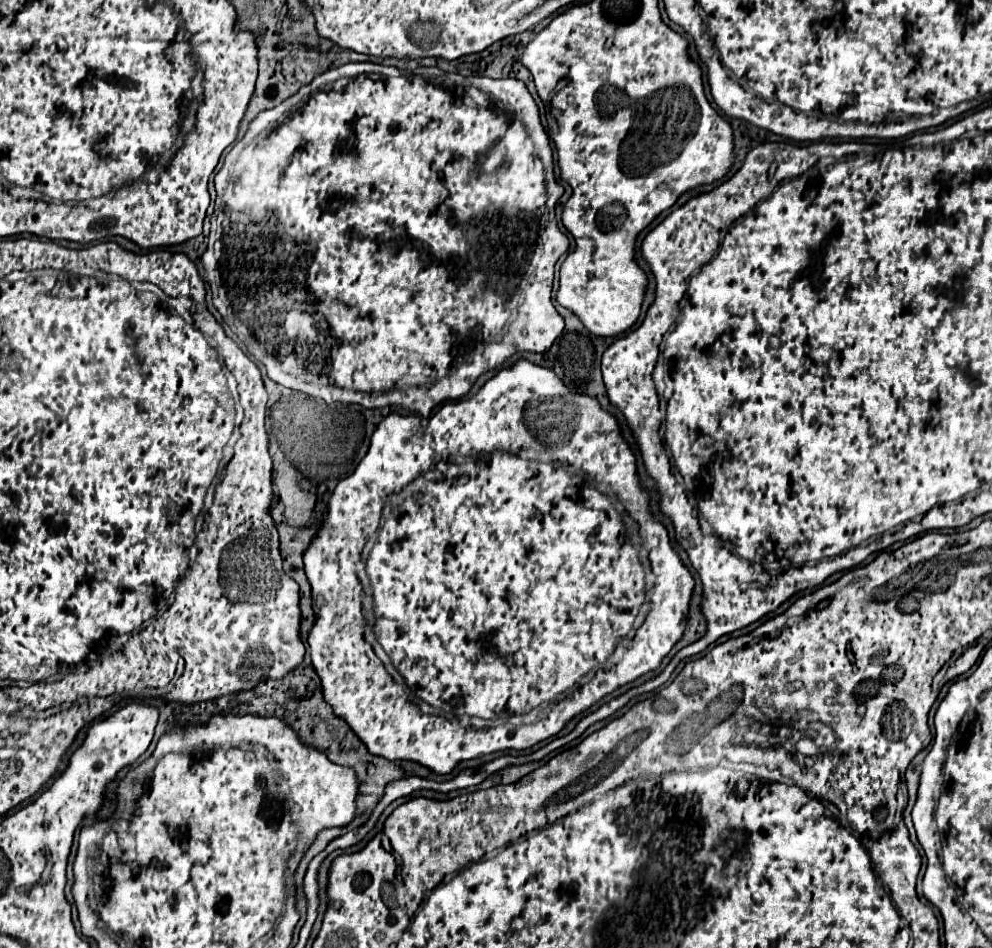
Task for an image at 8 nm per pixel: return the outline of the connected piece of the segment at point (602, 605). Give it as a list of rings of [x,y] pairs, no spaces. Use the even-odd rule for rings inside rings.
[[[518,361],[518,363],[516,363],[516,365],[512,365],[512,367],[508,367],[508,369],[502,369],[502,371],[498,371],[498,373],[496,373],[496,375],[494,375],[494,377],[492,377],[492,379],[488,379],[488,381],[486,381],[486,383],[484,383],[484,387],[482,387],[482,389],[480,389],[480,391],[478,391],[478,393],[476,393],[476,395],[472,395],[472,397],[470,397],[470,399],[464,399],[464,401],[458,401],[458,403],[448,403],[448,405],[444,405],[444,407],[442,407],[442,409],[438,409],[438,411],[436,411],[436,413],[434,413],[434,415],[432,415],[432,417],[430,417],[430,419],[422,419],[422,417],[418,417],[418,415],[406,415],[406,417],[404,417],[404,415],[396,415],[396,413],[390,413],[390,415],[388,415],[388,417],[386,417],[386,419],[384,419],[384,421],[382,421],[382,423],[380,423],[380,425],[378,425],[378,429],[376,429],[376,431],[374,431],[374,435],[372,435],[372,441],[370,441],[370,449],[368,449],[368,453],[366,453],[366,457],[364,457],[364,459],[362,459],[362,461],[360,461],[360,465],[358,465],[358,467],[356,467],[356,471],[354,471],[354,473],[352,473],[352,475],[350,475],[350,477],[346,477],[346,479],[342,479],[342,483],[338,483],[338,487],[336,487],[336,489],[334,489],[334,495],[332,495],[332,499],[330,499],[330,503],[328,503],[328,515],[326,515],[326,517],[324,517],[324,525],[322,525],[322,529],[320,529],[320,533],[318,533],[318,535],[316,535],[316,539],[314,539],[314,541],[312,541],[312,545],[310,545],[310,547],[308,547],[308,549],[306,549],[306,553],[304,553],[304,569],[306,569],[306,575],[308,575],[308,581],[310,581],[310,585],[312,585],[312,601],[314,601],[314,613],[316,613],[316,623],[314,623],[314,627],[312,627],[312,631],[310,631],[310,635],[308,635],[308,645],[310,645],[310,655],[312,655],[312,663],[314,663],[314,669],[316,669],[316,673],[318,673],[318,675],[320,675],[320,677],[322,677],[322,691],[324,691],[324,699],[326,699],[326,701],[328,701],[328,703],[330,703],[330,705],[332,705],[332,707],[334,707],[334,713],[336,713],[336,715],[338,715],[338,717],[342,717],[342,719],[346,719],[346,723],[348,723],[348,725],[350,725],[350,727],[352,727],[352,731],[354,731],[354,733],[356,733],[356,735],[358,735],[358,737],[360,737],[360,739],[362,739],[362,741],[364,741],[364,743],[366,743],[366,747],[368,747],[368,751],[370,751],[370,753],[374,753],[374,755],[384,755],[384,757],[386,757],[386,759],[408,759],[408,761],[418,761],[418,763],[422,763],[422,765],[426,765],[426,767],[430,767],[430,769],[432,769],[432,771],[434,771],[434,773],[440,773],[440,775],[446,775],[446,773],[450,773],[450,771],[452,771],[452,769],[454,769],[454,767],[456,767],[456,763],[458,763],[458,761],[462,761],[462,759],[474,759],[474,757],[480,757],[480,755],[486,755],[486,753],[492,753],[492,751],[504,751],[504,749],[528,749],[528,747],[532,747],[532,745],[536,745],[536,743],[538,743],[538,741],[542,741],[542,739],[548,739],[548,737],[552,737],[552,735],[556,735],[556,733],[558,733],[558,731],[560,731],[560,729],[562,729],[562,727],[564,727],[564,725],[566,725],[566,723],[568,723],[568,721],[570,721],[570,719],[572,719],[572,717],[574,717],[574,715],[578,715],[578,713],[580,713],[580,711],[584,711],[584,709],[588,709],[588,707],[590,707],[590,705],[594,705],[594,703],[596,703],[596,701],[600,701],[600,699],[602,699],[602,697],[604,697],[604,695],[608,695],[608,693],[612,693],[612,691],[614,691],[614,689],[616,689],[616,687],[620,687],[620,685],[626,685],[626,683],[630,683],[630,681],[636,681],[636,679],[638,679],[638,677],[640,677],[640,675],[644,675],[644,673],[648,673],[648,671],[652,671],[652,669],[656,669],[656,667],[658,667],[658,665],[660,665],[660,661],[662,661],[662,659],[664,659],[664,655],[668,655],[668,651],[670,651],[670,649],[672,649],[672,647],[674,647],[674,643],[676,643],[676,641],[678,641],[678,639],[680,639],[680,637],[682,637],[682,633],[684,633],[684,627],[686,627],[686,621],[688,621],[688,603],[690,603],[690,595],[692,595],[692,589],[694,589],[694,579],[692,579],[692,575],[690,575],[690,571],[688,571],[688,569],[686,569],[686,567],[684,567],[684,565],[682,565],[682,561],[680,561],[680,557],[678,557],[678,553],[676,553],[676,549],[674,549],[674,547],[670,547],[670,537],[668,537],[668,531],[666,531],[666,527],[664,527],[664,525],[662,525],[662,523],[660,523],[660,521],[656,521],[656,519],[652,519],[652,515],[650,515],[650,511],[648,511],[648,493],[646,493],[646,491],[642,491],[642,487],[640,487],[640,483],[638,483],[638,477],[636,477],[636,459],[634,459],[634,455],[632,455],[632,451],[630,451],[630,447],[628,447],[628,443],[626,443],[626,441],[624,441],[624,439],[622,439],[622,435],[620,435],[620,429],[618,429],[618,423],[616,423],[616,419],[614,419],[614,417],[612,417],[612,415],[610,415],[610,413],[606,413],[606,411],[604,411],[604,409],[602,409],[602,407],[600,407],[600,405],[598,405],[598,401],[596,401],[596,399],[592,399],[592,397],[586,397],[586,395],[578,395],[578,393],[572,393],[572,391],[568,391],[568,389],[566,389],[566,387],[564,387],[564,385],[562,385],[562,381],[560,381],[560,379],[558,379],[558,377],[556,377],[556,375],[554,375],[554,373],[552,373],[552,369],[546,369],[546,367],[540,367],[540,365],[534,365],[534,363],[530,363],[530,361]],[[552,459],[558,459],[558,461],[560,461],[560,465],[561,465],[561,466],[564,466],[564,467],[565,467],[565,468],[566,468],[566,469],[567,469],[567,471],[566,471],[566,469],[560,469],[560,467],[558,467],[558,465],[556,465],[556,463],[552,463]],[[599,483],[608,483],[608,485],[610,485],[610,489],[612,489],[612,493],[614,493],[614,495],[616,495],[616,499],[618,499],[618,501],[620,501],[620,503],[622,503],[622,505],[624,505],[624,509],[626,509],[626,507],[628,507],[628,511],[626,511],[626,515],[628,515],[628,517],[630,517],[630,513],[632,513],[632,515],[634,515],[634,517],[630,517],[630,519],[634,519],[634,523],[636,523],[636,527],[634,527],[634,529],[636,529],[636,533],[638,533],[638,537],[640,537],[640,541],[642,541],[642,549],[644,549],[644,551],[646,551],[646,555],[648,555],[648,561],[650,561],[650,567],[652,567],[652,571],[654,571],[654,575],[656,575],[656,583],[654,583],[654,585],[652,585],[652,587],[650,587],[650,589],[648,589],[648,593],[646,593],[646,595],[648,595],[648,601],[650,601],[650,607],[652,607],[652,609],[650,609],[650,611],[648,611],[648,615],[646,615],[646,621],[644,621],[644,623],[642,623],[642,625],[640,625],[640,627],[638,627],[638,631],[636,631],[636,635],[634,635],[634,637],[632,637],[632,639],[630,639],[630,641],[628,641],[628,647],[626,647],[626,649],[624,649],[624,655],[622,655],[622,659],[620,659],[620,661],[618,661],[618,663],[616,663],[616,665],[612,665],[612,667],[610,667],[610,669],[600,669],[600,671],[598,671],[598,673],[596,673],[596,675],[594,675],[594,677],[592,677],[592,679],[590,679],[590,681],[588,681],[588,683],[586,683],[586,685],[582,685],[582,687],[580,687],[580,689],[576,689],[576,691],[572,691],[572,693],[570,693],[570,695],[568,695],[568,697],[566,697],[566,699],[562,699],[562,701],[558,701],[558,703],[550,703],[550,705],[548,705],[548,704],[546,704],[546,705],[542,705],[542,706],[539,706],[539,707],[538,707],[538,705],[540,705],[540,703],[544,703],[544,701],[552,701],[552,699],[556,699],[556,697],[558,697],[558,695],[560,695],[560,693],[564,693],[564,691],[568,691],[568,689],[570,689],[570,687],[572,687],[572,685],[574,685],[574,683],[578,683],[578,679],[580,679],[580,677],[582,677],[582,675],[586,675],[586,673],[588,673],[588,671],[590,671],[590,669],[592,669],[592,667],[594,667],[594,665],[596,665],[596,663],[600,663],[600,661],[606,661],[606,659],[608,659],[608,657],[610,657],[610,655],[612,655],[612,651],[614,651],[614,649],[616,649],[616,645],[618,645],[618,643],[620,643],[620,639],[622,639],[622,637],[624,637],[624,635],[626,635],[626,633],[628,633],[628,631],[630,631],[630,627],[632,627],[632,623],[634,623],[634,615],[636,615],[636,613],[638,613],[638,609],[640,609],[640,605],[642,605],[642,603],[644,603],[644,601],[646,601],[646,597],[644,597],[644,591],[646,591],[646,587],[644,587],[644,571],[642,571],[642,567],[640,567],[640,561],[638,561],[638,549],[636,549],[636,547],[634,547],[634,545],[632,545],[632,543],[630,543],[630,539],[626,539],[626,533],[624,533],[624,521],[622,521],[622,519],[620,519],[620,517],[618,517],[618,513],[616,513],[616,511],[614,511],[614,507],[612,507],[612,505],[610,505],[610,499],[608,499],[608,495],[604,495],[604,493],[602,493],[602,491],[598,491],[598,489],[594,489],[594,487],[592,487],[592,485],[594,485],[594,486],[595,486],[595,485],[598,485],[598,484],[599,484]],[[408,485],[410,485],[410,493],[408,493],[408,495],[406,495],[406,501],[404,501],[404,505],[402,505],[402,507],[400,507],[400,509],[398,509],[398,513],[396,513],[396,515],[394,515],[394,517],[390,517],[390,519],[388,519],[388,521],[386,521],[386,523],[384,523],[384,527],[382,527],[382,531],[380,531],[380,537],[378,537],[378,543],[376,543],[376,545],[374,545],[374,549],[372,549],[372,551],[370,551],[370,557],[368,557],[368,559],[366,559],[366,567],[368,567],[368,575],[370,575],[370,581],[372,581],[372,585],[374,585],[374,609],[376,609],[376,613],[374,613],[374,609],[372,609],[372,607],[366,607],[366,609],[364,609],[364,585],[366,585],[366,581],[362,581],[362,579],[360,579],[360,577],[358,577],[358,565],[360,565],[360,563],[362,563],[362,549],[364,549],[364,543],[366,543],[366,541],[368,541],[368,539],[370,539],[370,537],[372,537],[372,535],[374,535],[374,531],[376,531],[376,529],[378,529],[378,525],[380,525],[380,519],[382,519],[382,509],[384,509],[384,507],[386,507],[386,499],[388,499],[388,497],[390,497],[390,495],[394,495],[394,493],[400,493],[400,491],[402,491],[402,487],[408,487]],[[374,621],[376,621],[376,625],[374,625],[374,631],[376,631],[376,639],[378,639],[378,641],[380,641],[380,643],[382,643],[382,647],[384,647],[384,649],[386,649],[386,651],[388,651],[388,655],[390,655],[390,657],[392,657],[392,663],[394,663],[394,665],[396,665],[396,669],[398,669],[398,673],[400,673],[400,675],[402,675],[402,677],[404,677],[404,681],[406,681],[406,685],[408,685],[408,687],[410,687],[410,689],[416,689],[416,697],[418,697],[418,699],[424,699],[424,701],[426,701],[426,703],[430,703],[430,705],[434,705],[434,707],[440,707],[440,709],[444,709],[444,711],[450,711],[450,709],[454,709],[454,713],[456,713],[456,715],[458,715],[458,717],[460,717],[460,715],[464,715],[464,713],[466,713],[466,715],[470,715],[470,717],[473,717],[473,723],[460,723],[460,721],[458,721],[458,717],[446,717],[446,715],[428,715],[428,713],[422,713],[422,711],[420,711],[420,709],[418,709],[418,707],[416,707],[416,705],[414,705],[414,703],[412,703],[412,701],[410,701],[410,691],[406,691],[406,687],[402,687],[402,683],[400,683],[400,681],[392,681],[392,677],[390,677],[390,673],[386,673],[386,669],[384,669],[384,663],[382,663],[382,661],[380,661],[380,659],[378,659],[378,657],[376,657],[376,653],[374,653],[374,649],[372,649],[372,645],[370,645],[370,643],[368,643],[368,641],[366,641],[366,637],[364,637],[364,629],[366,629],[366,625],[368,625],[368,623],[374,623]],[[504,711],[512,711],[512,713],[522,713],[522,715],[524,715],[524,713],[528,713],[528,714],[526,714],[526,715],[524,715],[524,716],[515,716],[515,722],[516,722],[516,721],[517,721],[517,723],[519,723],[519,725],[512,725],[512,723],[503,723],[503,720],[502,720],[502,718],[499,718],[499,717],[498,717],[498,718],[496,718],[496,719],[493,719],[493,720],[484,720],[484,719],[492,719],[492,717],[496,717],[496,715],[500,715],[500,713],[504,713]]]

